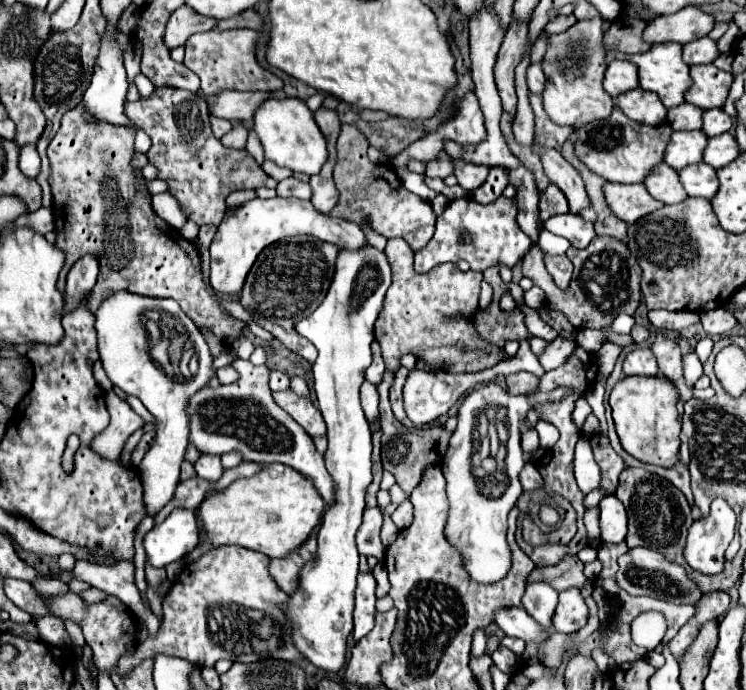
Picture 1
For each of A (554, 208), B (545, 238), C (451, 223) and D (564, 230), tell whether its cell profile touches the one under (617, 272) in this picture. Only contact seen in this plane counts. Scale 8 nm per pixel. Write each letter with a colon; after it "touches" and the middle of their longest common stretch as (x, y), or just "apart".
A: apart
B: touches (540, 248)
C: touches (528, 251)
D: touches (583, 248)

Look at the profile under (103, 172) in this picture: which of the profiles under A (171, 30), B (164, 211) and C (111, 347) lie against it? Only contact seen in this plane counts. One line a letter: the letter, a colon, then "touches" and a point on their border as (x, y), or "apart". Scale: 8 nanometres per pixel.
A: apart
B: touches (160, 216)
C: touches (153, 297)

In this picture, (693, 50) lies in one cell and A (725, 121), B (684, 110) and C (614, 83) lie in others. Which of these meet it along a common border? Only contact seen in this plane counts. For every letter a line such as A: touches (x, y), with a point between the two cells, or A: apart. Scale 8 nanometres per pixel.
A: apart
B: apart
C: apart

